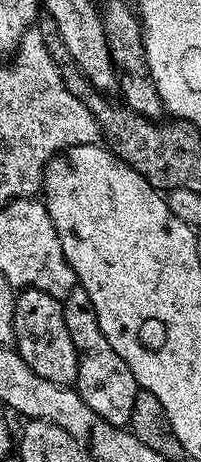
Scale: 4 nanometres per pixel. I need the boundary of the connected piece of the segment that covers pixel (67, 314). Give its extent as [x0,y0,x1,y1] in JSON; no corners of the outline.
[61,285,139,428]

